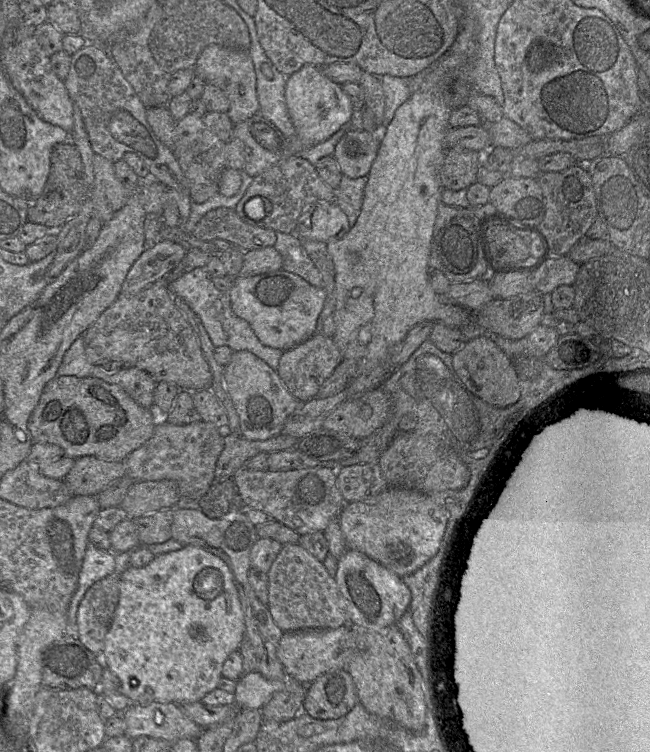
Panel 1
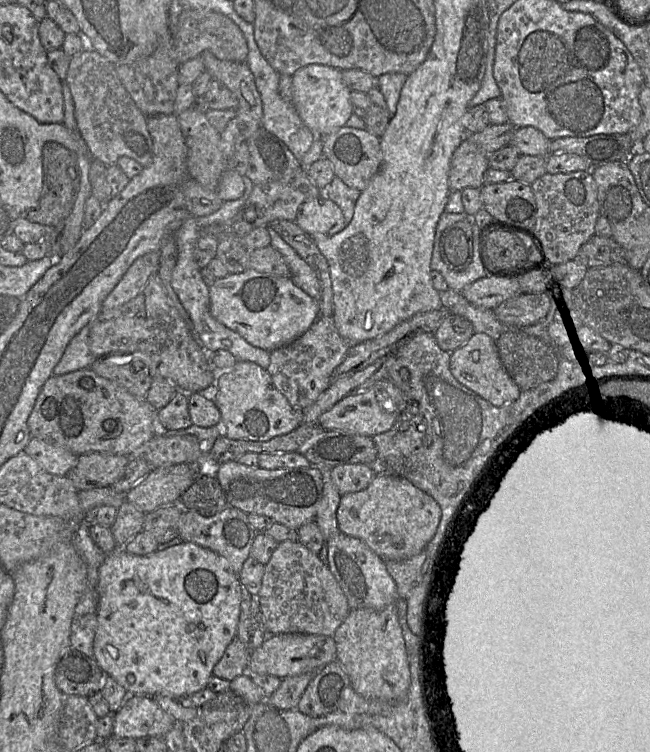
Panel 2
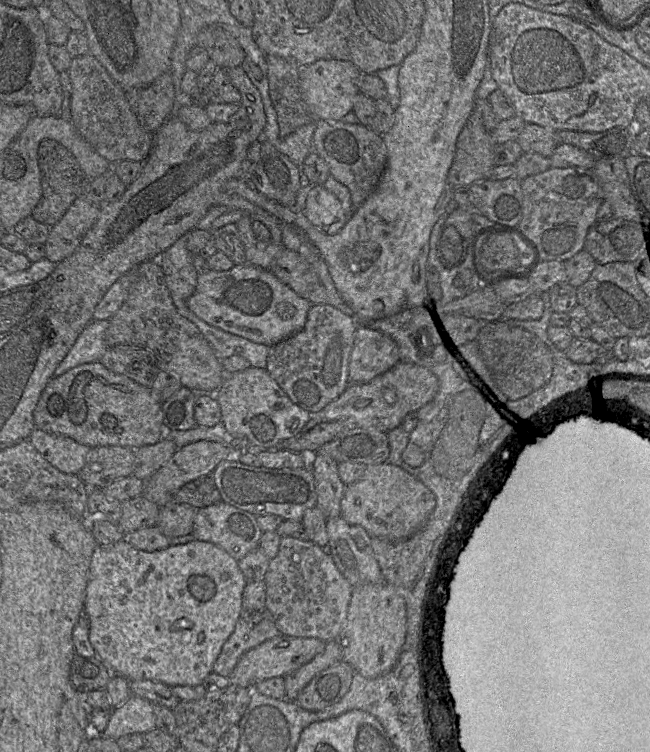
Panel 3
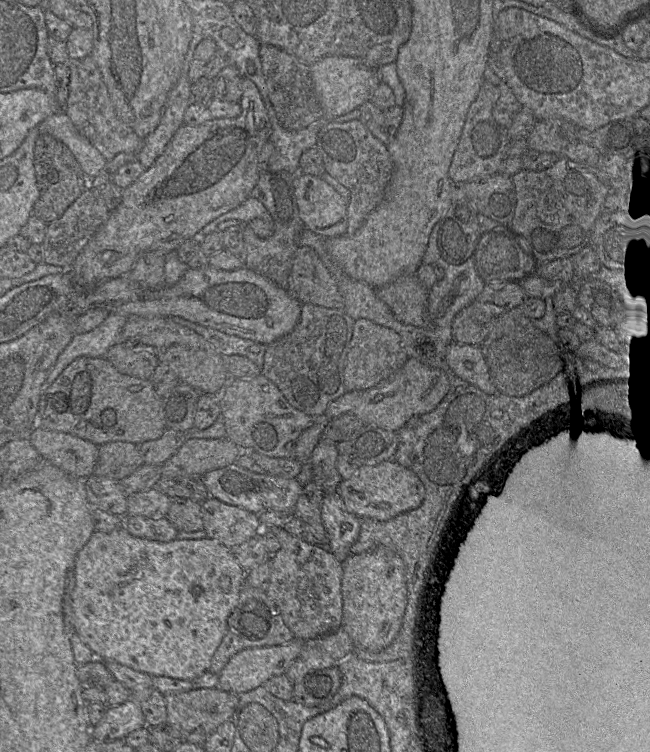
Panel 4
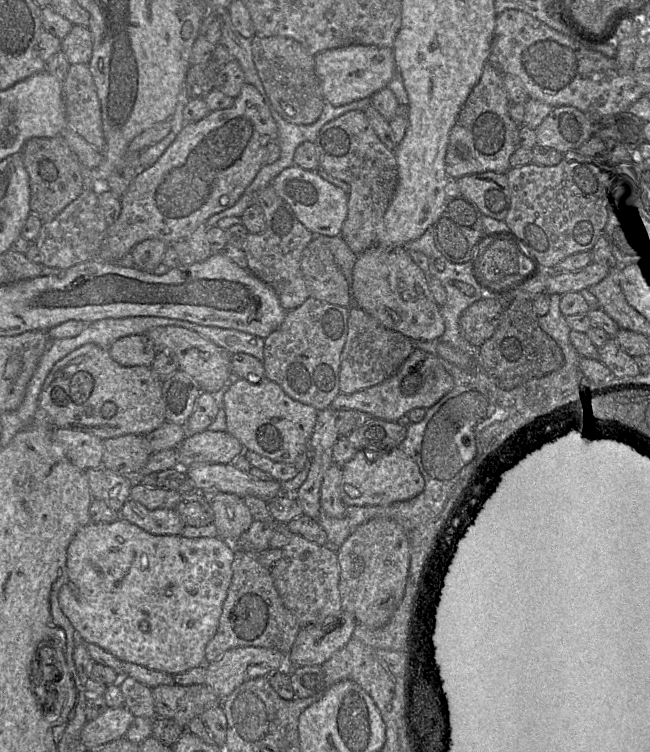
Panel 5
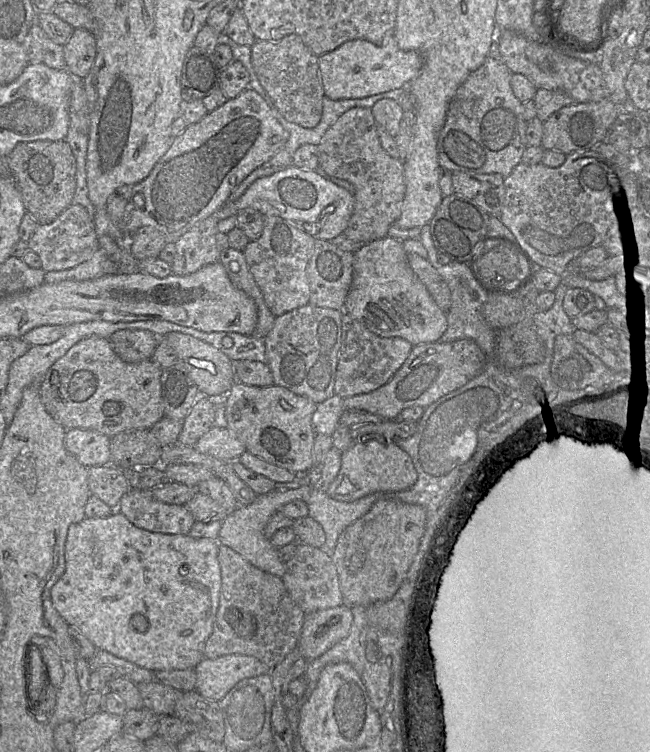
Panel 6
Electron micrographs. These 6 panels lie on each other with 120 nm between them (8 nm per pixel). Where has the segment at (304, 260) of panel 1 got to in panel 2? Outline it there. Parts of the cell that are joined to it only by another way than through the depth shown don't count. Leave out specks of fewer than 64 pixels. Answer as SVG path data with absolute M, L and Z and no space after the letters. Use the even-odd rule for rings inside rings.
M266 227L271 236L271 246L284 257L294 284L308 295L320 301L320 284L313 269L298 253L271 227Z

